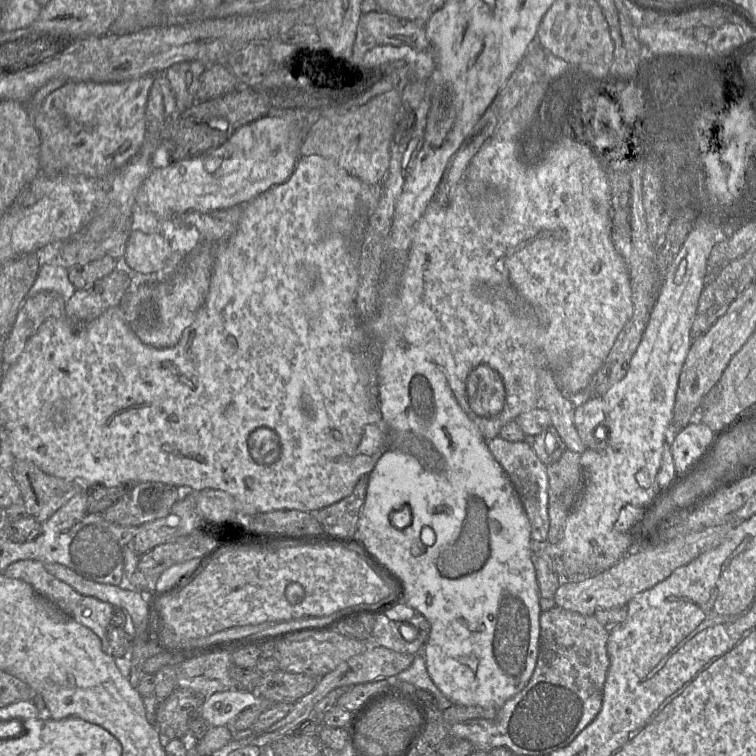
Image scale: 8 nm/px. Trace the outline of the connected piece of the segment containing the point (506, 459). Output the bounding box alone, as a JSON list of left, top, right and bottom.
[487,437,549,541]

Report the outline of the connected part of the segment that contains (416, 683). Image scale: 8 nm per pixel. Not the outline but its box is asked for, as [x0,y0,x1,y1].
[391,653,453,710]

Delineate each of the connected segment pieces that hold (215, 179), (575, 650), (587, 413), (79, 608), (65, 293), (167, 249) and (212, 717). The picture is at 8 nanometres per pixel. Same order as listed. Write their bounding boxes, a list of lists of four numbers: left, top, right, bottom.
[[136,109,309,219],[449,606,610,755],[574,397,608,451],[3,560,114,655],[27,264,76,300],[121,230,171,273],[201,689,259,727]]

